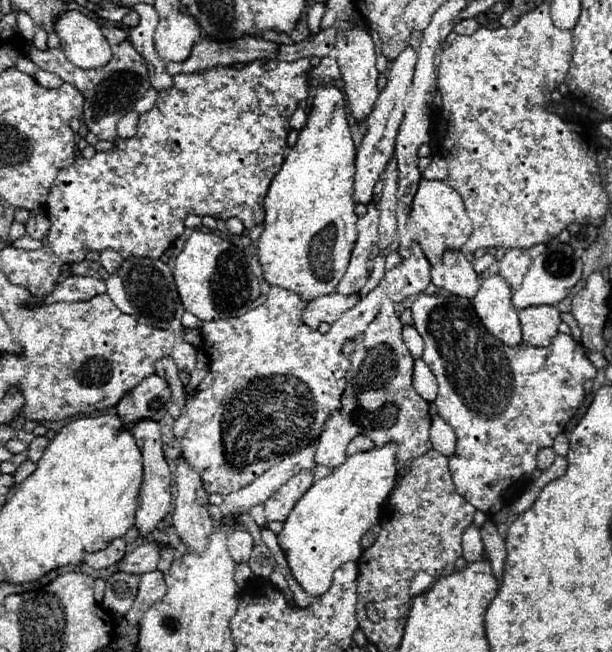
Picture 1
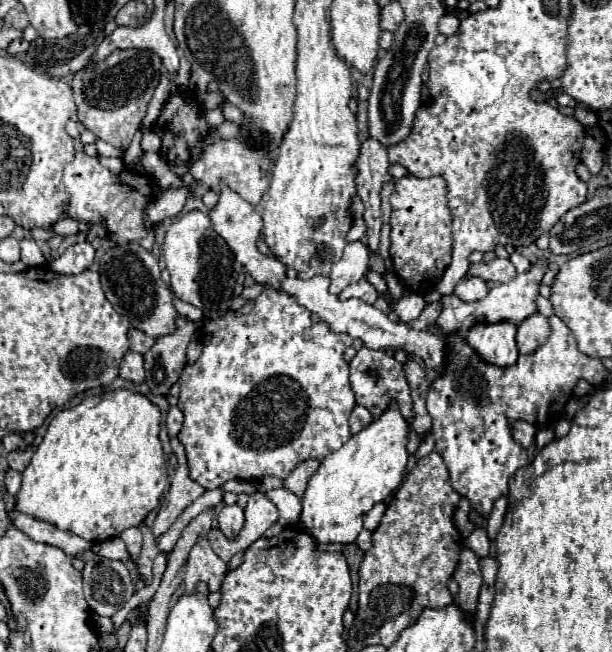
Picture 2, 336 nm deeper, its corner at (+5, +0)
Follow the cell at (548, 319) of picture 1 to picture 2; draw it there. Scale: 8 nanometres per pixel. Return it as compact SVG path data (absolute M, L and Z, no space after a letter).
M534 313L520 323L516 333L516 343L520 353L528 355L528 353L534 353L540 345L544 345L548 337L550 337L548 319L540 313Z

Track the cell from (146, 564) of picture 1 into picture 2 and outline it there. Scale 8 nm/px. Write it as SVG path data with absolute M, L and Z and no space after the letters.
M172 439L172 451L178 459L178 469L170 481L170 491L164 495L158 517L154 521L152 533L158 539L164 531L168 531L168 527L176 521L176 517L192 503L196 501L206 489L200 487L196 481L190 479L188 475L188 465L186 465L186 453L184 453L184 445L178 439Z

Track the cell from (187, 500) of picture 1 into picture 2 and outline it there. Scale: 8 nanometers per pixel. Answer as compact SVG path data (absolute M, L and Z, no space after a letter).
M202 537L190 551L188 555L188 563L186 563L186 577L184 577L184 585L186 585L186 593L192 595L196 593L198 583L206 583L208 591L220 591L222 579L226 575L228 567L226 563L212 551L210 543L206 537Z

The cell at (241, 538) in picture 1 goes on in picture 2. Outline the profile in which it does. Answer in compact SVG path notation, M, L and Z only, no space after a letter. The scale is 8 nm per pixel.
M222 505L218 511L218 527L228 537L234 539L244 525L244 511L238 505Z

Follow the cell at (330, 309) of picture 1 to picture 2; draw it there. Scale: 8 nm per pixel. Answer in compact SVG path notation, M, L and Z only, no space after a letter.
M360 279L358 283L352 283L352 285L348 285L340 295L338 295L340 299L350 299L350 297L358 297L358 299L362 299L364 303L368 303L368 305L372 305L376 299L378 299L378 291L366 281L366 279Z

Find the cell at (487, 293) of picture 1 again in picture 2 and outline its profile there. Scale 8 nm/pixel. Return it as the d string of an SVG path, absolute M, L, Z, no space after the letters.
M496 323L496 325L474 325L466 333L466 343L478 353L478 357L496 367L510 367L518 359L516 347L516 325Z

